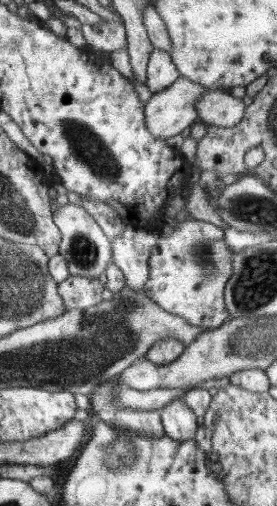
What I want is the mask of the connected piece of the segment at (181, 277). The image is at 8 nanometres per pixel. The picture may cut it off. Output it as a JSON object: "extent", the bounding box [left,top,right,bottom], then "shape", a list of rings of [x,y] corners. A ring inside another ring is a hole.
{"extent":[146,219,236,329],"shape":[[[185,219],[169,235],[161,229],[158,231],[161,239],[152,249],[148,261],[150,280],[146,286],[147,295],[164,307],[164,310],[185,318],[194,326],[218,329],[231,318],[225,301],[225,288],[234,275],[233,261],[236,254],[228,246],[226,230],[210,222]]]}

